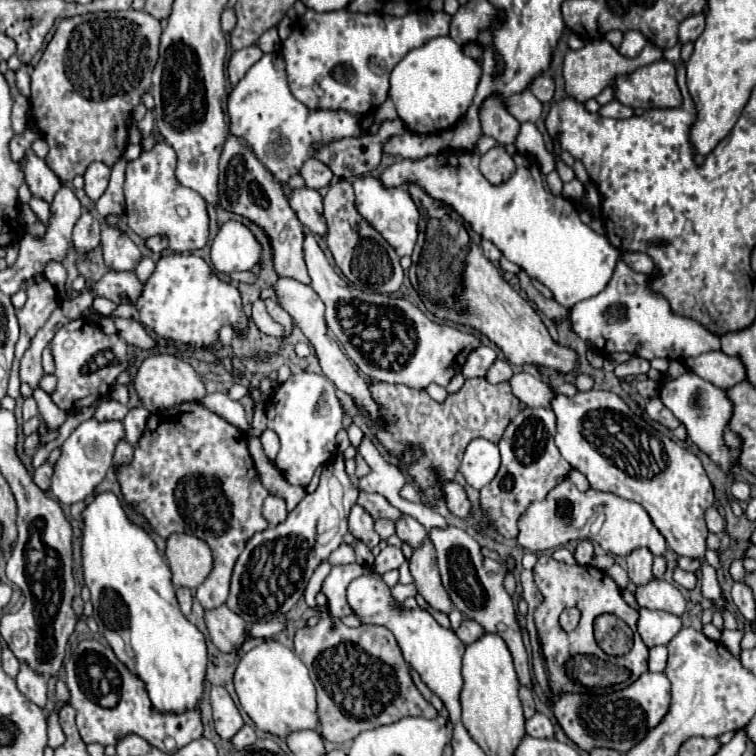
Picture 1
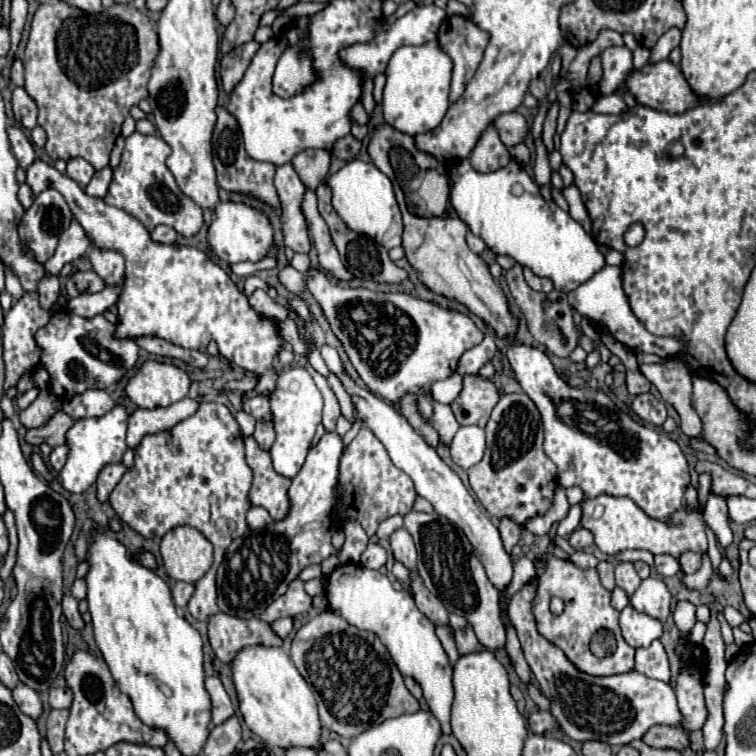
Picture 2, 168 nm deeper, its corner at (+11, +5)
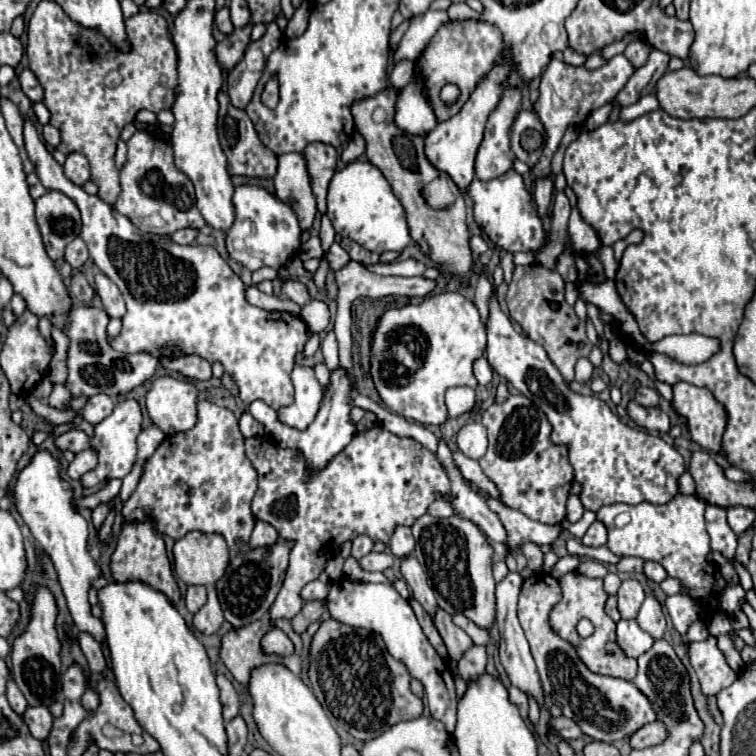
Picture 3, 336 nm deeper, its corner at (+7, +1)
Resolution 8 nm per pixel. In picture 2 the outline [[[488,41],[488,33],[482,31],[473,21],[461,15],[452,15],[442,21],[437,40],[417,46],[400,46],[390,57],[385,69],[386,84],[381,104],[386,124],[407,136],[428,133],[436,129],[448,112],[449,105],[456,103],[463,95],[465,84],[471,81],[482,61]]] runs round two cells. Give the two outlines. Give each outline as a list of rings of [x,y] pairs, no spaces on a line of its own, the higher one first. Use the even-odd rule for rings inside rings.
[[[452,15],[451,17],[445,17],[442,21],[438,30],[437,41],[440,49],[452,58],[453,70],[449,101],[450,104],[456,103],[458,98],[463,95],[465,84],[471,81],[482,61],[485,47],[488,45],[489,35],[470,19],[461,15]]]
[[[437,40],[417,46],[400,46],[385,69],[386,84],[381,104],[386,124],[407,136],[436,129],[450,105],[452,70],[452,58],[440,49]]]

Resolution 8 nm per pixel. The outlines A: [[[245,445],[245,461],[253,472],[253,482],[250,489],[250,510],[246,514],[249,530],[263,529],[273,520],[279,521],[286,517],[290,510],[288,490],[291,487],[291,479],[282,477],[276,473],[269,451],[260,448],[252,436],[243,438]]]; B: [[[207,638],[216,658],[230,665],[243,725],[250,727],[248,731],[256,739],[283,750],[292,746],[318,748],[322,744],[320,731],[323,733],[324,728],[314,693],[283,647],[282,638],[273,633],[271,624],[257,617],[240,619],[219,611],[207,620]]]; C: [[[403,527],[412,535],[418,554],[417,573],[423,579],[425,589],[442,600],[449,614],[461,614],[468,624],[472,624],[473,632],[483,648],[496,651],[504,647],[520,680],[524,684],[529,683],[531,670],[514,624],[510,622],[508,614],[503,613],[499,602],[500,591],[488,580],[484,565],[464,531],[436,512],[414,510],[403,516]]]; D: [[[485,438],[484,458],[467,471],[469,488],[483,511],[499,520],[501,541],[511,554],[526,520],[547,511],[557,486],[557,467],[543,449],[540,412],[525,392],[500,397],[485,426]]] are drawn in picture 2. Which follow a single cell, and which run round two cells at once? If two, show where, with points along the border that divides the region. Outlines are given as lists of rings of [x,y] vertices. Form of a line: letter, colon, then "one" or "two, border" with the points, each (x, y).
A: two, border (251, 506), (263, 506), (273, 519)
B: two, border (282, 646), (265, 644), (244, 646), (233, 657), (230, 664)
C: two, border (502, 612), (501, 622), (504, 626), (506, 638), (505, 647)
D: two, border (498, 519), (509, 517), (522, 526)

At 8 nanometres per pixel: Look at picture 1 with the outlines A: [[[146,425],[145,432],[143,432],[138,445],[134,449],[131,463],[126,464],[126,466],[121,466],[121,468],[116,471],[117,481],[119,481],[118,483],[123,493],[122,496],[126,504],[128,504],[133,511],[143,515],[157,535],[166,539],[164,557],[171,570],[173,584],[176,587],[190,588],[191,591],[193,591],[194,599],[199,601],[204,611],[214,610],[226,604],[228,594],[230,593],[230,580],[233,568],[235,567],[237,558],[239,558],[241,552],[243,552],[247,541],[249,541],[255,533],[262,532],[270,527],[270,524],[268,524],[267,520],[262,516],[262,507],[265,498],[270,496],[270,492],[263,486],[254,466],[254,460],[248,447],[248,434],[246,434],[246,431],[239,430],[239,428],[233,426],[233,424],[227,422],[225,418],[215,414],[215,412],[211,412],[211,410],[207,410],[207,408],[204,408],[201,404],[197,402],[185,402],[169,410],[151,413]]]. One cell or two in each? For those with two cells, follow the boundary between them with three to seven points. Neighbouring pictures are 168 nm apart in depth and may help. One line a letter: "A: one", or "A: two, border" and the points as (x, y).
A: two, border (165, 538), (170, 533), (191, 533), (209, 546), (212, 569), (193, 592)

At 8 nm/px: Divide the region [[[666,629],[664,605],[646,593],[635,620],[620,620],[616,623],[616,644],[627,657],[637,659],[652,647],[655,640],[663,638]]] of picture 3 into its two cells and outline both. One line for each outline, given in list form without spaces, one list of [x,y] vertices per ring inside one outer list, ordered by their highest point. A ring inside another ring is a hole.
[[[646,593],[635,621],[653,639],[662,639],[667,629],[667,617],[664,605],[659,603],[653,595]]]
[[[620,620],[616,623],[616,644],[627,657],[637,659],[646,653],[655,643],[655,639],[639,627],[637,621]]]

